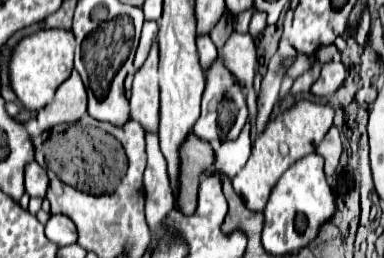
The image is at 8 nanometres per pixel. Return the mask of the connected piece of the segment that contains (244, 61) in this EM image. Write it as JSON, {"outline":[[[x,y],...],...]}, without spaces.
{"outline":[[[234,31],[228,41],[224,43],[220,57],[224,61],[224,67],[232,71],[234,77],[244,81],[246,91],[246,103],[248,108],[248,120],[251,124],[251,142],[254,144],[261,133],[255,127],[257,104],[256,93],[253,88],[254,69],[256,69],[256,49],[254,49],[254,39],[248,33],[238,33]]]}

